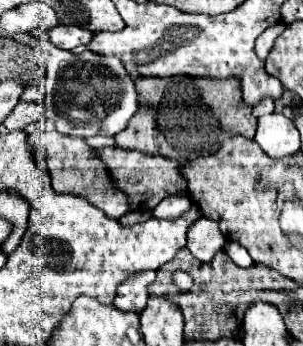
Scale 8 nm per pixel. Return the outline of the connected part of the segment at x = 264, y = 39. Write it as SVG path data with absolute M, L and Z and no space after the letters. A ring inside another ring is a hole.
M275 24L268 27L256 40L255 52L257 56L265 61L271 48L274 45L275 39L283 33L286 28L286 24Z

